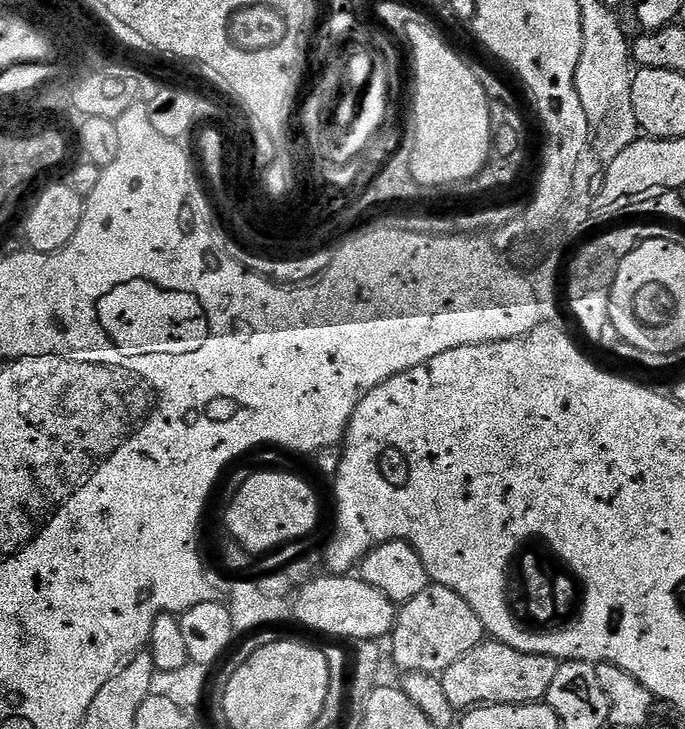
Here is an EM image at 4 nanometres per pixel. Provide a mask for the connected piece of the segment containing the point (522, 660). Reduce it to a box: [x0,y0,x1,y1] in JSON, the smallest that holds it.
[442,638,560,710]

